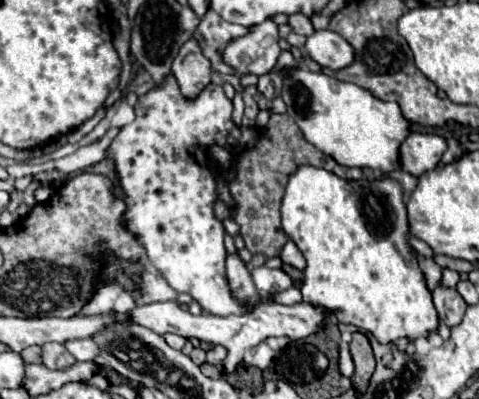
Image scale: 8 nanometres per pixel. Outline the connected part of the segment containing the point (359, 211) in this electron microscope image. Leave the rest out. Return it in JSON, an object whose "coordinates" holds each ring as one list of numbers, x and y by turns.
{"coordinates":[[300,166,282,198,282,228,306,258,304,302,328,308,338,322,372,332,382,344,436,332,438,312,408,244,402,188,392,178,346,182,324,168]]}

